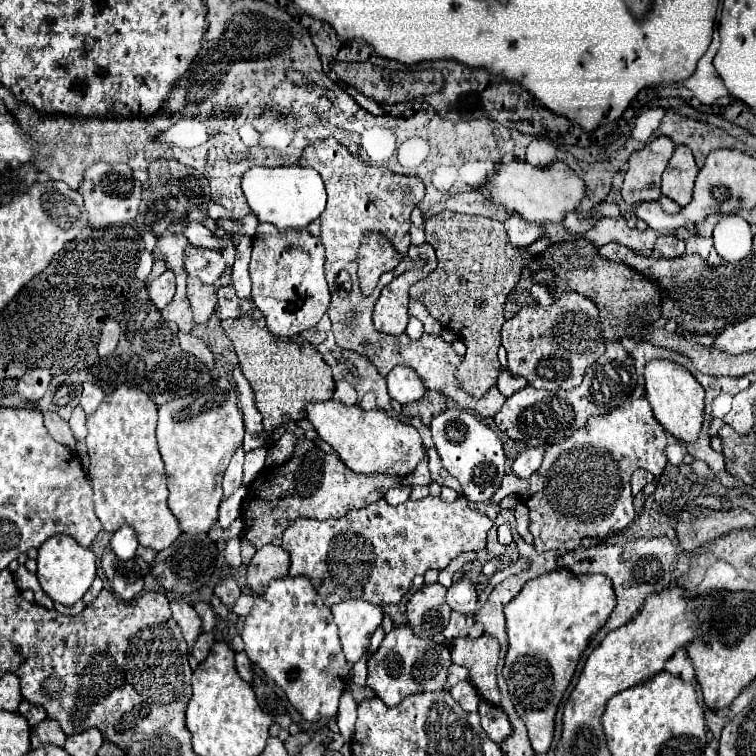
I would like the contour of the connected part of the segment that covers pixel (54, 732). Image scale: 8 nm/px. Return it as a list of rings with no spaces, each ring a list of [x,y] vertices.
[[[44,719],[32,731],[32,749],[38,749],[42,745],[58,745],[58,747],[64,747],[64,743],[66,743],[64,731],[52,719]]]

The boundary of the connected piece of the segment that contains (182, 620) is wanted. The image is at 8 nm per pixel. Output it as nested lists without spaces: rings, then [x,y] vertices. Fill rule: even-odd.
[[[172,601],[170,609],[172,609],[172,617],[176,619],[176,623],[182,629],[182,635],[184,635],[188,647],[194,647],[198,635],[202,633],[202,629],[200,629],[202,621],[200,621],[198,613],[184,601]]]

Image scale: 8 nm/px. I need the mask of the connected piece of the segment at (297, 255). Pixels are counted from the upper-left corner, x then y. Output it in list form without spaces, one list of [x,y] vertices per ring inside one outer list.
[[[258,223],[252,237],[252,259],[250,259],[250,277],[252,277],[252,301],[262,311],[268,329],[274,335],[290,337],[314,327],[330,305],[330,291],[324,279],[324,249],[318,237],[312,237],[308,229],[292,231],[278,229],[270,223]]]

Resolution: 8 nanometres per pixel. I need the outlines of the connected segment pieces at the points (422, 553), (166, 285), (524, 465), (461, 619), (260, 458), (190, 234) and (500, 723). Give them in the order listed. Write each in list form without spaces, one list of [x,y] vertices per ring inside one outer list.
[[[424,497],[418,501],[404,501],[396,507],[388,505],[384,499],[358,509],[348,511],[340,519],[316,521],[316,519],[298,519],[286,531],[282,539],[282,549],[290,553],[290,577],[304,575],[312,579],[316,593],[322,597],[324,605],[332,607],[346,599],[362,597],[374,605],[400,603],[404,593],[412,587],[416,575],[424,575],[428,569],[446,569],[448,563],[464,551],[482,551],[486,547],[486,533],[494,525],[492,519],[468,507],[464,497],[458,497],[454,503],[444,503],[440,497]]]
[[[164,273],[160,275],[158,279],[154,279],[150,285],[148,285],[148,293],[150,293],[150,299],[154,301],[154,305],[158,309],[164,309],[166,303],[172,301],[174,297],[174,273]]]
[[[542,447],[522,451],[522,453],[516,457],[514,465],[512,465],[512,473],[518,475],[518,477],[522,477],[522,479],[528,479],[528,477],[538,469],[538,465],[542,463],[542,453],[544,453]]]
[[[452,613],[450,615],[450,621],[446,625],[446,629],[442,631],[446,639],[456,639],[456,637],[466,637],[468,635],[468,629],[472,627],[474,623],[474,615],[468,615],[468,613]]]
[[[258,447],[258,449],[246,453],[244,477],[242,477],[242,483],[244,483],[244,485],[250,485],[250,481],[252,481],[254,477],[258,477],[258,473],[260,473],[262,467],[264,467],[264,459],[266,459],[266,447]]]
[[[190,223],[186,227],[186,239],[196,245],[196,247],[206,247],[206,249],[222,249],[222,239],[218,239],[216,233],[212,233],[210,229],[206,229],[200,223]]]
[[[486,701],[480,703],[480,717],[482,717],[482,727],[484,731],[488,733],[488,737],[494,741],[494,743],[502,743],[508,739],[508,735],[512,733],[512,725],[506,717],[506,713],[496,707],[496,705],[490,705]]]

